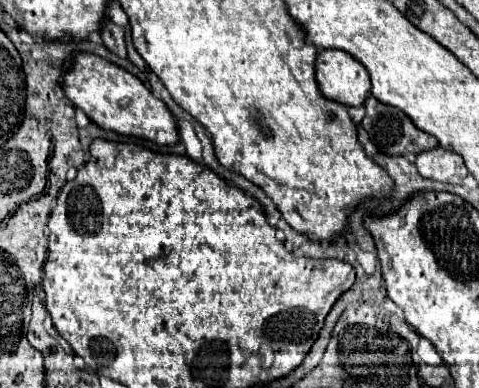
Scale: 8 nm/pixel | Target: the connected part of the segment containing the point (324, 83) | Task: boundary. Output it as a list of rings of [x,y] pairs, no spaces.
[[[322,50],[316,56],[316,82],[328,100],[344,106],[362,106],[370,92],[366,68],[342,50]]]

